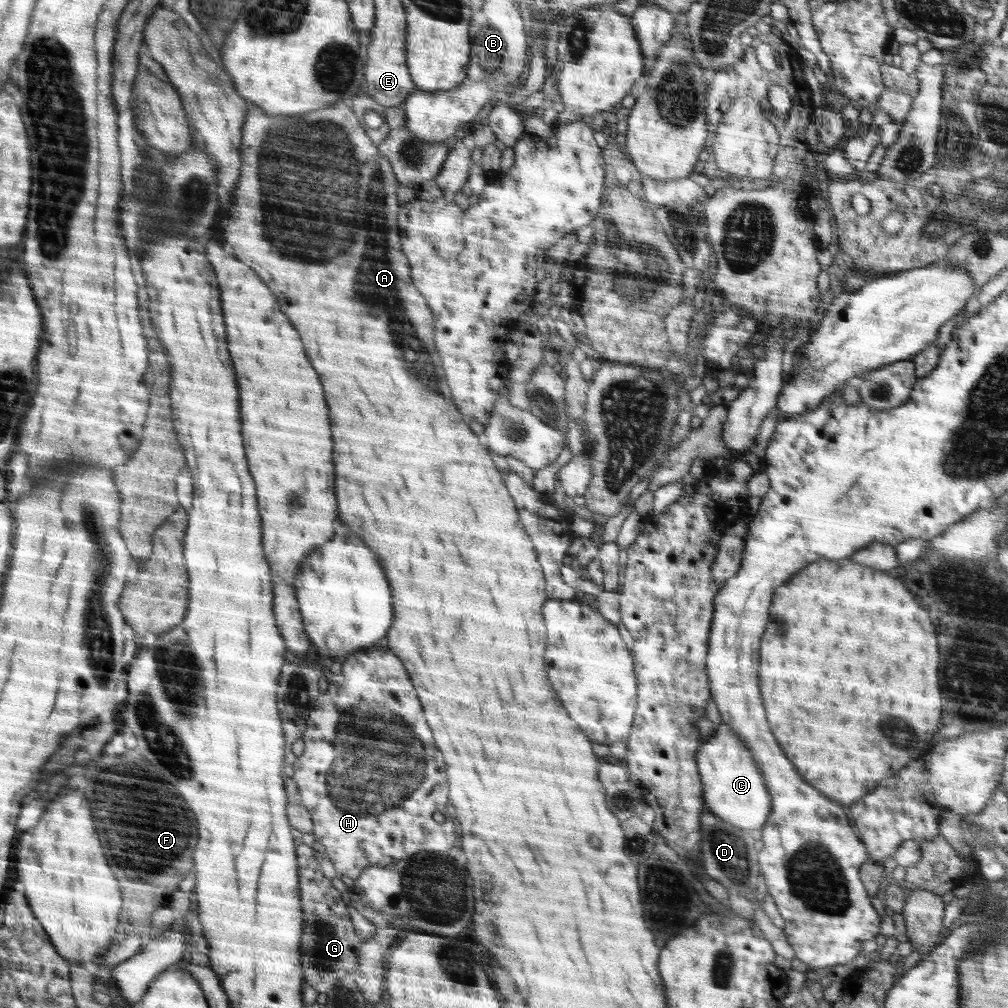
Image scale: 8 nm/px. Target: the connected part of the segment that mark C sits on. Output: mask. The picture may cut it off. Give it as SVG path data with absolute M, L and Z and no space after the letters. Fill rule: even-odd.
M722 722L714 735L708 741L702 743L697 752L697 767L700 771L701 782L704 784L704 806L707 806L714 816L727 822L728 825L750 832L761 829L765 825L769 814L772 812L772 795L766 787L764 773L762 773L756 757L745 745L744 739L740 739L740 735L733 730L732 726Z

